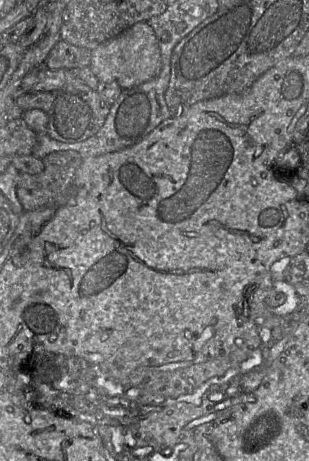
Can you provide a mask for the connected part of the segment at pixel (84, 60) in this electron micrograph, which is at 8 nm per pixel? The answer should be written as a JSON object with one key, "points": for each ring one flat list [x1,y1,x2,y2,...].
{"points":[[61,39,50,51,43,67,51,70,79,70,90,66,91,56,92,50,72,45]]}

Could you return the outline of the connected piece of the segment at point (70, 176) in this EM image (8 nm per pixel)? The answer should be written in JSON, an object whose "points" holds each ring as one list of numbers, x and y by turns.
{"points":[[74,150,56,151,43,159,43,172,35,175,20,173,17,183,17,197,24,211,33,211,52,206,62,196,73,182,77,169,83,162,83,157]]}

